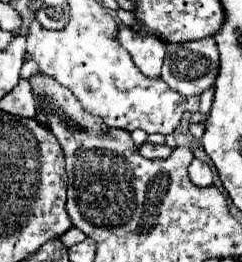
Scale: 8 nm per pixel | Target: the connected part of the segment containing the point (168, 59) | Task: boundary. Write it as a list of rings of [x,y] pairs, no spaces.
[[[201,38],[201,40],[191,40],[191,42],[181,42],[181,44],[167,44],[167,54],[163,58],[163,72],[161,78],[179,92],[181,96],[199,96],[203,90],[211,88],[215,78],[217,78],[217,64],[219,52],[217,44],[213,38]]]

